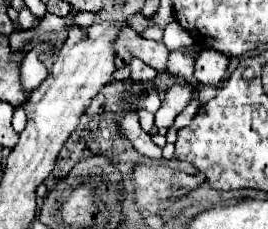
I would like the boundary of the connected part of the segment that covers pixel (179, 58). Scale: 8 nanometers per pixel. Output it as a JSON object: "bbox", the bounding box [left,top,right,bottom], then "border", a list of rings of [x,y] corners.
{"bbox":[167,50,199,90],"border":[[[173,50],[173,52],[169,54],[167,72],[173,74],[173,76],[177,76],[179,80],[183,80],[183,82],[187,82],[187,84],[191,84],[193,88],[199,90],[199,82],[197,82],[195,74],[193,74],[193,60],[191,60],[189,56],[185,56],[181,50]]]}

